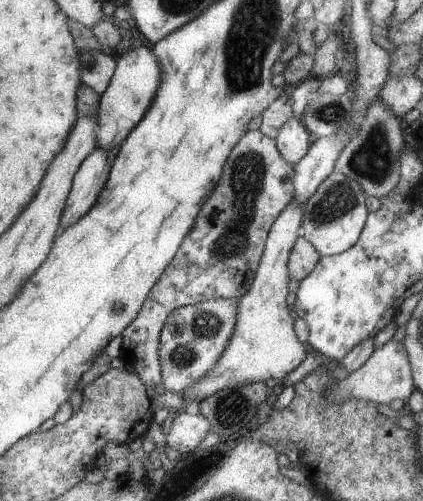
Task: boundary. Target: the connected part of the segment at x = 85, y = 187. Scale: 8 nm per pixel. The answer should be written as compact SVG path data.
M98 148L80 164L60 218L59 225L62 229L82 219L93 208L93 203L96 203L111 168L107 153L108 151Z

